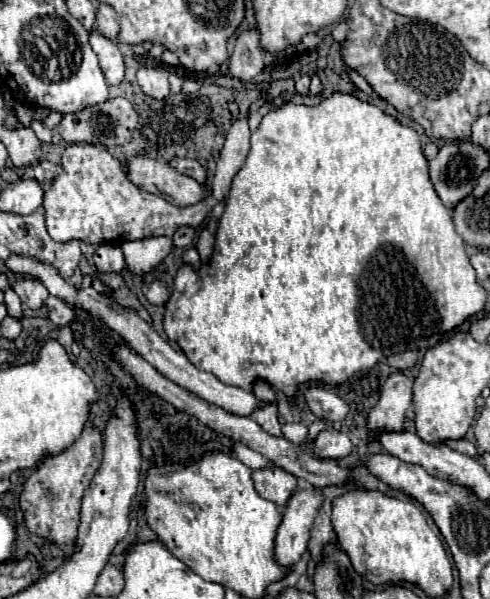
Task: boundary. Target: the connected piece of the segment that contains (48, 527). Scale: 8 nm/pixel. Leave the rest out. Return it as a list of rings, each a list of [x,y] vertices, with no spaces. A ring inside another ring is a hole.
[[[84,427],[82,435],[74,441],[72,447],[64,449],[58,455],[46,455],[26,479],[22,495],[20,495],[20,509],[24,513],[24,521],[30,533],[40,535],[48,541],[58,545],[74,543],[78,537],[80,525],[80,503],[90,479],[94,477],[96,469],[102,461],[102,431],[94,427]]]

